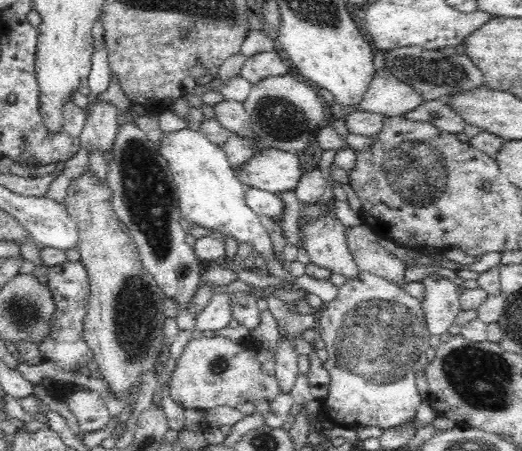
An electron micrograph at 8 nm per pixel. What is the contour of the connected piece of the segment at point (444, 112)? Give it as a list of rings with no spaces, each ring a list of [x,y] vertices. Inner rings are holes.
[[[443,100],[427,101],[418,105],[414,110],[402,115],[410,121],[424,121],[436,125],[442,132],[458,134],[464,132],[467,122],[456,114],[456,111],[446,105]]]

